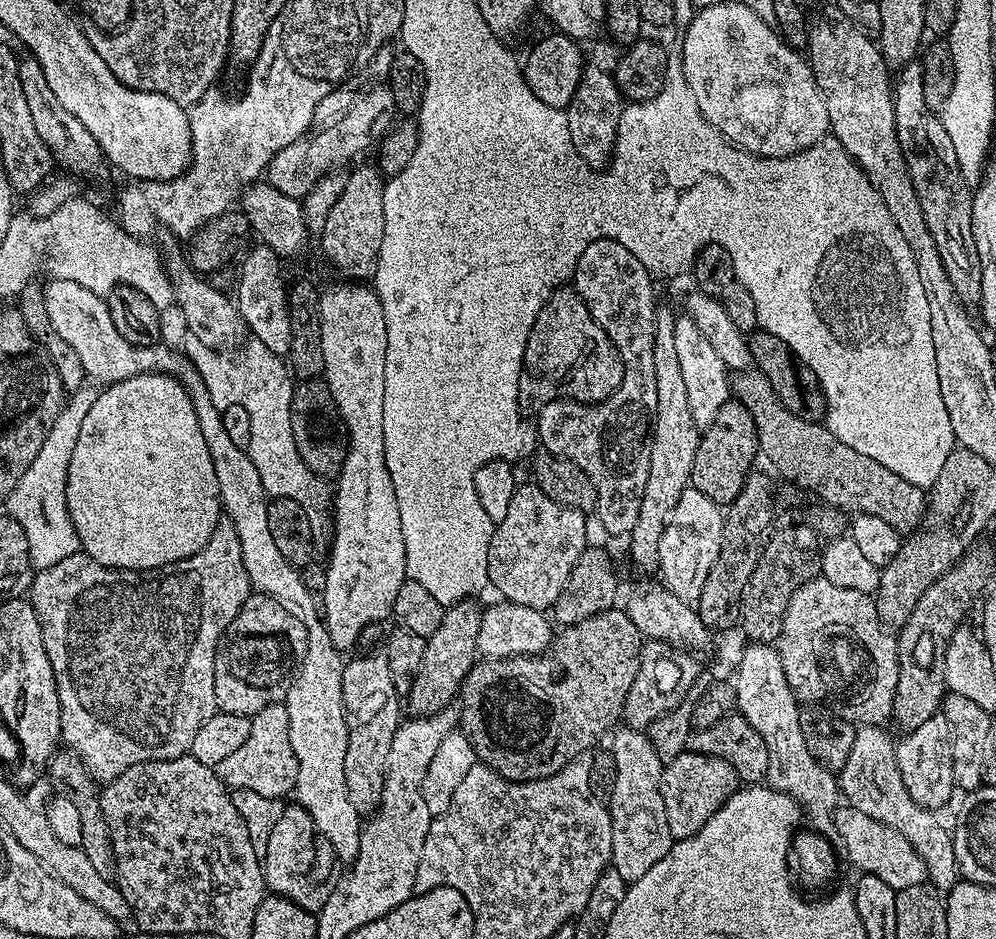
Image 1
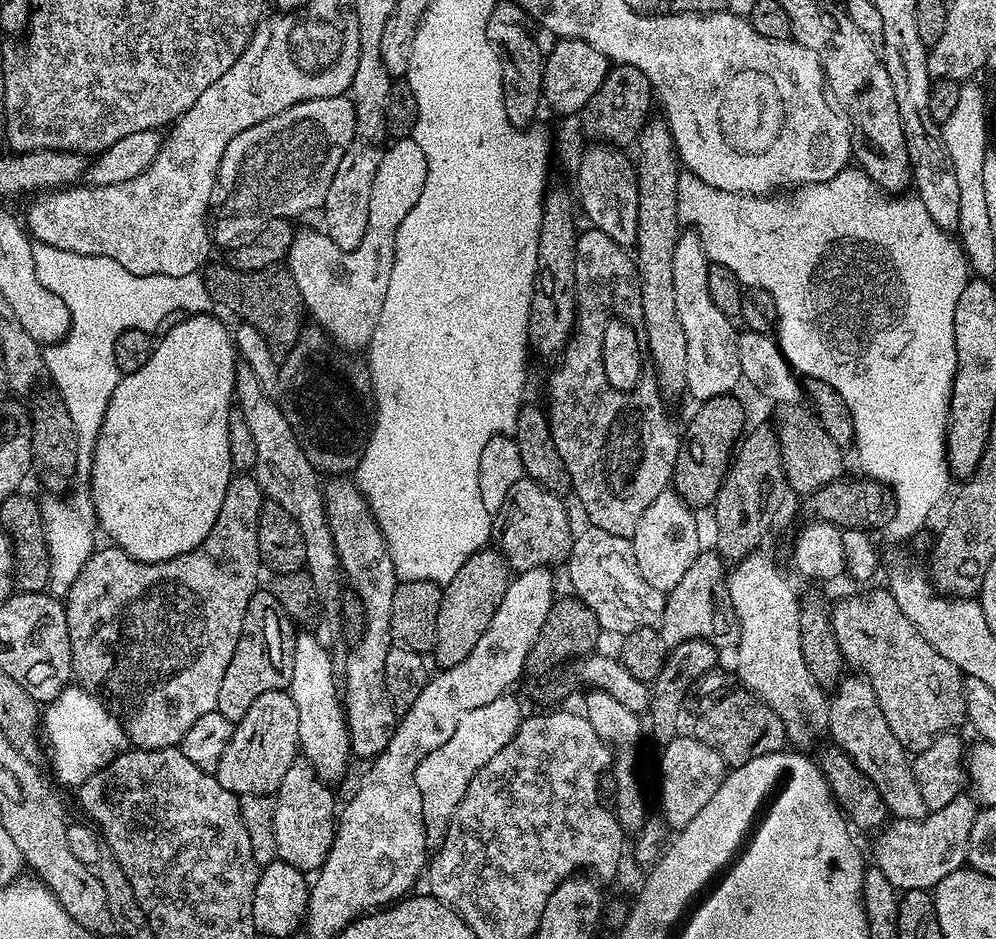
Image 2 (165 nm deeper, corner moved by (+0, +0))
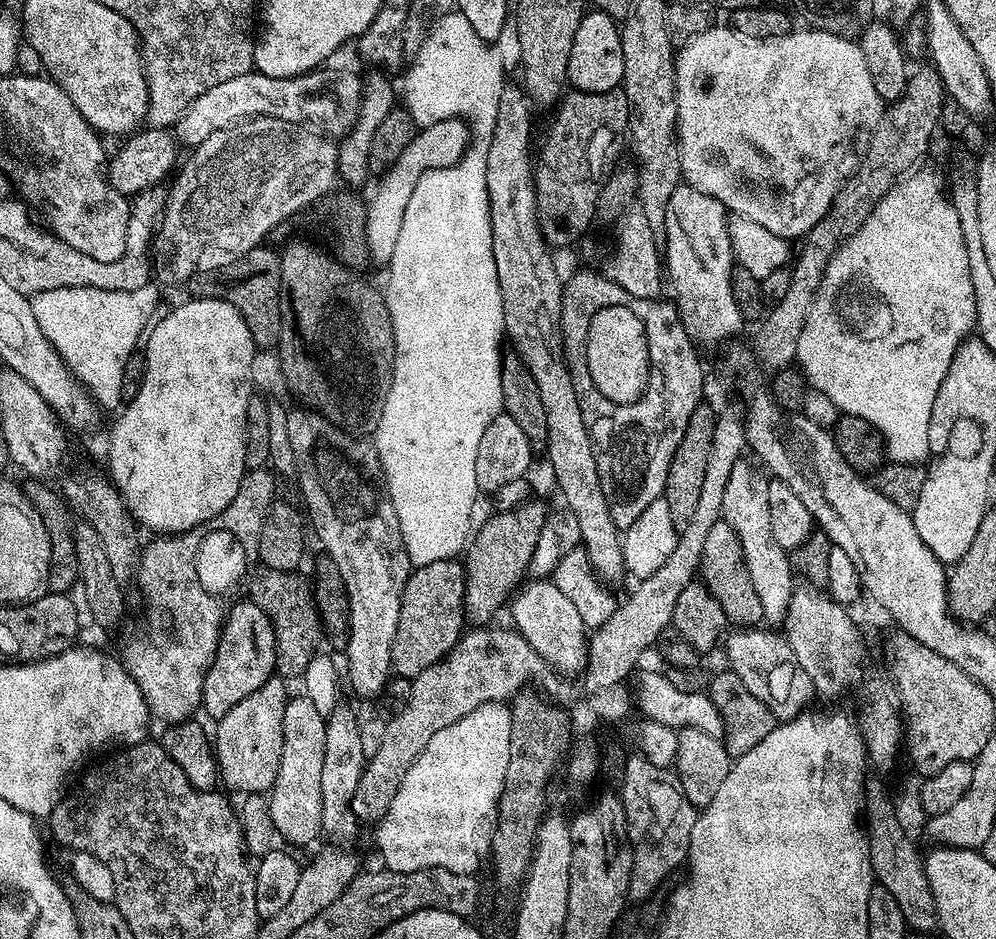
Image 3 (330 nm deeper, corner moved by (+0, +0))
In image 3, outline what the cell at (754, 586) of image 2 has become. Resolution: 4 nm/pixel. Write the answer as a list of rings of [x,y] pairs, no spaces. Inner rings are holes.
[[[742,458],[734,462],[734,470],[730,470],[730,479],[726,481],[726,494],[722,494],[720,514],[726,523],[734,526],[738,542],[742,542],[746,570],[750,570],[754,590],[762,601],[764,620],[769,625],[780,626],[783,625],[784,615],[788,613],[794,587],[792,561],[786,549],[778,546],[774,533],[770,530],[769,477],[751,459],[749,460]]]

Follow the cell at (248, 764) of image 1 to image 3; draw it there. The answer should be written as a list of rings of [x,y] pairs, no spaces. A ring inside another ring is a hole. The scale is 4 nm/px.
[[[274,674],[250,698],[242,698],[230,714],[219,717],[214,732],[214,751],[218,776],[239,794],[267,793],[278,778],[278,762],[282,758],[282,718],[290,699],[283,676]]]

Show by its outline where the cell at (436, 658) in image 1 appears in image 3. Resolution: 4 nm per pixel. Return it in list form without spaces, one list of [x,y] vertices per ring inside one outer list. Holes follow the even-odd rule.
[[[529,498],[516,508],[492,514],[481,528],[479,525],[475,529],[462,556],[466,578],[464,619],[469,625],[491,625],[495,621],[492,619],[495,618],[496,611],[503,604],[505,607],[509,603],[514,589],[525,579],[534,554],[534,546],[538,546],[538,536],[542,534],[542,526],[546,526],[549,511],[549,505]]]

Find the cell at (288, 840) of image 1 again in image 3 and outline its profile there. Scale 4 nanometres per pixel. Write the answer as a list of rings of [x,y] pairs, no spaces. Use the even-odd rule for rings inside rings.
[[[298,694],[289,699],[282,718],[282,758],[278,762],[278,778],[267,793],[270,818],[278,826],[281,837],[292,844],[312,844],[321,839],[322,826],[322,762],[326,755],[328,721],[308,696]]]

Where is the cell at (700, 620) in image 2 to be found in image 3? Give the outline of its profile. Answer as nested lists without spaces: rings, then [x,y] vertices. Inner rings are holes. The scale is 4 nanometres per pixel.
[[[723,518],[714,522],[714,526],[710,526],[710,531],[706,534],[706,546],[702,546],[699,575],[710,590],[710,594],[718,598],[729,625],[736,628],[755,628],[764,620],[762,601],[754,590],[750,570],[746,570],[742,542],[738,542],[734,526],[730,526]]]

